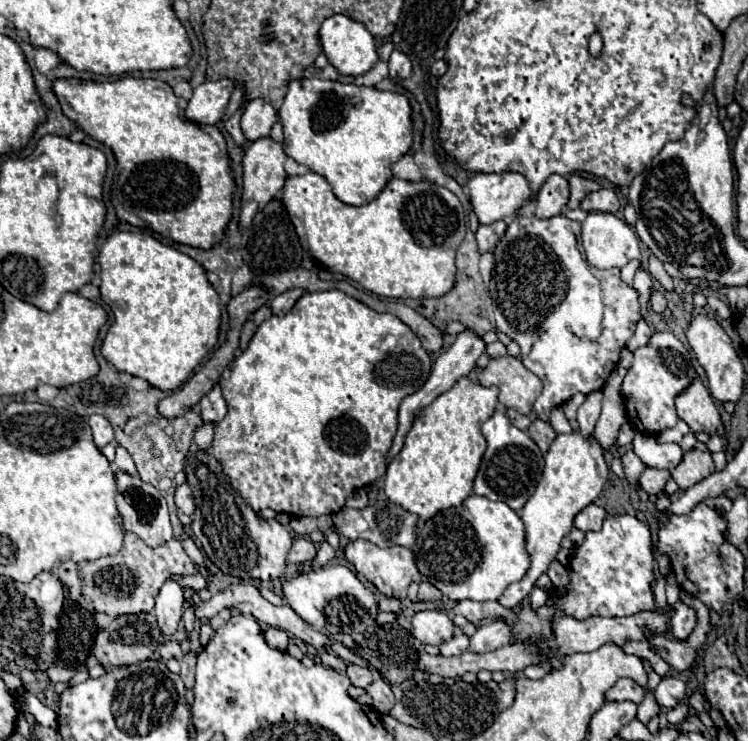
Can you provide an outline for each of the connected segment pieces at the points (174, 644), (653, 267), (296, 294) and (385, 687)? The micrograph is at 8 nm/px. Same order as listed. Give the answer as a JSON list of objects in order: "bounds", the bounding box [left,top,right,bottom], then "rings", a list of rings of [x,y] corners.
[{"bounds":[160,639,184,661],"rings":[[[170,639],[170,641],[166,641],[166,643],[160,645],[160,659],[162,659],[162,661],[168,661],[168,659],[172,659],[172,657],[178,659],[178,661],[184,657],[178,641],[174,641],[174,639]]]},{"bounds":[648,255,674,289],"rings":[[[654,255],[650,257],[650,265],[648,265],[648,273],[654,277],[654,279],[658,279],[660,283],[662,283],[662,287],[664,289],[674,289],[674,283],[672,283],[672,277],[664,271],[664,267],[662,267],[662,261],[658,261]]]},{"bounds":[272,287,306,315],"rings":[[[294,287],[294,289],[288,289],[288,291],[280,293],[280,295],[276,295],[274,301],[272,301],[272,311],[274,311],[276,315],[284,315],[284,313],[288,313],[288,311],[294,307],[294,303],[296,303],[304,293],[306,293],[304,289]]]},{"bounds":[366,679,394,713],"rings":[[[376,679],[366,691],[368,691],[368,695],[372,697],[374,707],[376,707],[378,711],[388,713],[388,711],[392,709],[392,705],[394,705],[394,693],[390,691],[390,685],[388,685],[386,681]]]}]

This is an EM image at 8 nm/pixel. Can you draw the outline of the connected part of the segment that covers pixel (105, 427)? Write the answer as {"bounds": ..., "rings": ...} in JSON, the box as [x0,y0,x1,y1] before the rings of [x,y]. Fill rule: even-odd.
{"bounds":[88,415,114,449],"rings":[[[92,415],[88,421],[90,429],[92,429],[92,437],[94,437],[94,445],[98,449],[106,447],[112,439],[114,439],[114,431],[110,427],[110,423],[102,417],[102,415]]]}

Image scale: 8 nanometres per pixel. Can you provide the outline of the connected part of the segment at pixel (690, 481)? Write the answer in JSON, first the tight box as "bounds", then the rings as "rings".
{"bounds":[672,449,716,489],"rings":[[[692,449],[692,451],[686,451],[680,465],[672,469],[672,479],[678,483],[680,489],[688,489],[696,485],[698,481],[702,481],[704,477],[712,475],[714,471],[716,467],[714,467],[710,451]]]}

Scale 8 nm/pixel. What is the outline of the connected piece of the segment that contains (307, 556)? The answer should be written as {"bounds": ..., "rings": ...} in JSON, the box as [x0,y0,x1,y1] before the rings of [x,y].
{"bounds":[288,537,316,565],"rings":[[[296,537],[292,541],[292,547],[288,551],[288,563],[296,563],[302,565],[306,561],[312,561],[316,557],[316,547],[310,539],[306,537]]]}

